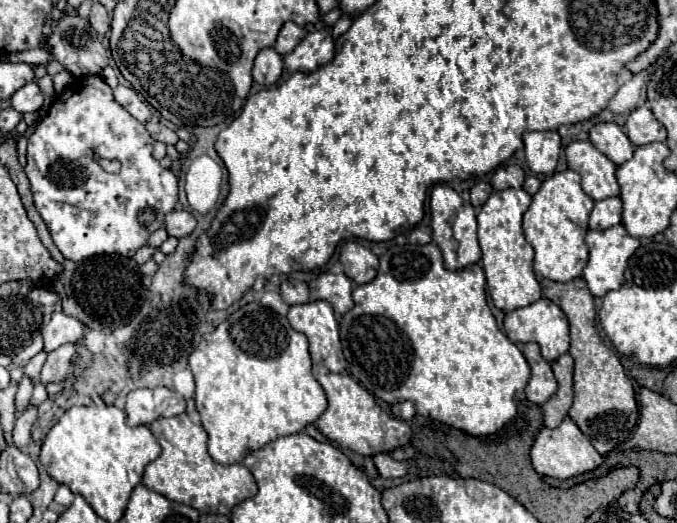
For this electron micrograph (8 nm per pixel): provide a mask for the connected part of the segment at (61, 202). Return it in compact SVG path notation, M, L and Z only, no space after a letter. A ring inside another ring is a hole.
M99 75L73 79L71 85L55 97L47 117L35 127L33 135L29 137L25 173L31 181L35 207L43 217L53 243L65 259L83 261L87 257L103 253L133 257L139 247L147 245L149 235L163 227L163 217L177 205L177 177L159 165L159 161L153 157L153 145L155 139L147 133L145 125L115 101L113 89ZM95 155L101 159L119 161L119 171L107 173L97 163ZM147 207L153 207L157 211L157 217L151 225L141 227L137 217L139 211Z

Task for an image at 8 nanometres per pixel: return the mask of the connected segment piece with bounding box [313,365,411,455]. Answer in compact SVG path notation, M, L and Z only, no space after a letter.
M313 365L313 375L321 383L327 393L329 407L323 415L315 421L317 429L339 447L353 449L359 455L375 455L375 453L389 453L397 447L403 447L411 439L411 427L403 421L393 417L391 413L383 411L375 397L363 389L351 375L337 375L331 373L325 365Z

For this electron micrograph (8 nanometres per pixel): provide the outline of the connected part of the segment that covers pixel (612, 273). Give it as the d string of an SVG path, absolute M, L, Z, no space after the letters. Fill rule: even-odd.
M615 225L605 231L587 231L585 243L589 245L589 263L583 269L583 279L589 291L593 293L593 297L603 297L613 289L619 289L619 285L623 285L623 273L625 273L627 261L639 247L639 239L631 237L623 225Z

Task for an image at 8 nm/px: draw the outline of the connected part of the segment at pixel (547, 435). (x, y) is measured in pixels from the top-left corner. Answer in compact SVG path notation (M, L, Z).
M565 417L563 423L555 429L543 427L531 447L531 463L539 475L549 475L555 479L569 479L573 475L581 475L585 471L593 471L603 463L603 457L595 451L591 441L579 431L579 427Z

